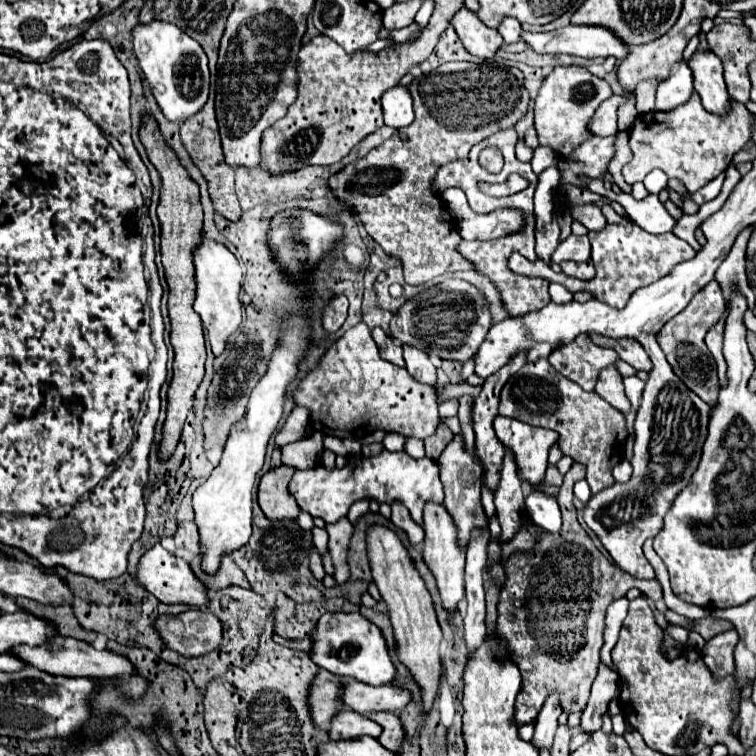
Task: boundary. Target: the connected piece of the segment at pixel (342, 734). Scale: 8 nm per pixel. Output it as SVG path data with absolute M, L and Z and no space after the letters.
M341 710L331 720L329 738L331 740L349 740L357 736L373 736L377 738L381 734L381 726L367 720L365 716L353 712L353 710Z

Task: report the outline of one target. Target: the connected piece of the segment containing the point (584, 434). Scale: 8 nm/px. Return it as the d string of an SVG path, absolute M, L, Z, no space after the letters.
M539 358L537 362L529 362L525 366L527 370L513 374L511 396L503 396L503 410L499 410L499 414L531 426L555 430L559 434L557 444L561 454L571 456L573 462L579 462L587 468L585 480L589 482L591 492L597 494L599 490L611 486L615 482L611 468L623 458L623 446L627 440L623 414L607 404L599 394L585 392L567 378L553 378L549 374L547 358Z

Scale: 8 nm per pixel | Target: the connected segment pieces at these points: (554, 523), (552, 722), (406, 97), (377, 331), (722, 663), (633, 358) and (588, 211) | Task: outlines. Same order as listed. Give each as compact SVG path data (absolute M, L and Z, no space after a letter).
M533 490L525 498L525 506L531 522L535 522L535 526L539 526L541 530L557 532L561 528L561 512L553 496L547 496L541 490Z
M549 696L549 700L545 702L539 718L537 718L537 724L535 724L535 734L533 734L533 746L537 750L543 750L543 748L551 748L553 744L553 736L555 736L555 730L557 730L557 718L561 716L561 706L557 704L557 698L559 696Z
M393 86L381 96L381 106L385 112L385 124L391 128L405 128L415 120L413 100L405 86Z
M373 328L373 338L379 346L379 352L381 352L383 360L389 360L391 364L397 364L397 366L405 366L403 348L399 344L395 344L391 336L387 336L381 328Z
M729 630L705 644L701 650L705 666L713 672L715 680L723 680L725 676L733 674L735 664L733 664L733 648L737 644L737 632Z
M591 333L590 336L595 344L613 348L613 350L619 354L619 358L625 360L627 364L631 364L635 370L645 370L645 372L651 370L651 360L649 360L649 356L645 354L645 350L641 348L641 344L637 344L637 342L633 342L633 340L627 340L627 338L613 340L613 338L597 336L596 333Z
M597 204L573 206L571 214L573 214L573 220L579 220L587 230L601 230L601 228L605 228L605 218L603 218L603 214L601 214Z

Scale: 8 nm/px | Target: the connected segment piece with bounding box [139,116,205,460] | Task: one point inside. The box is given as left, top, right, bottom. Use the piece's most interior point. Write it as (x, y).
(180, 214)

